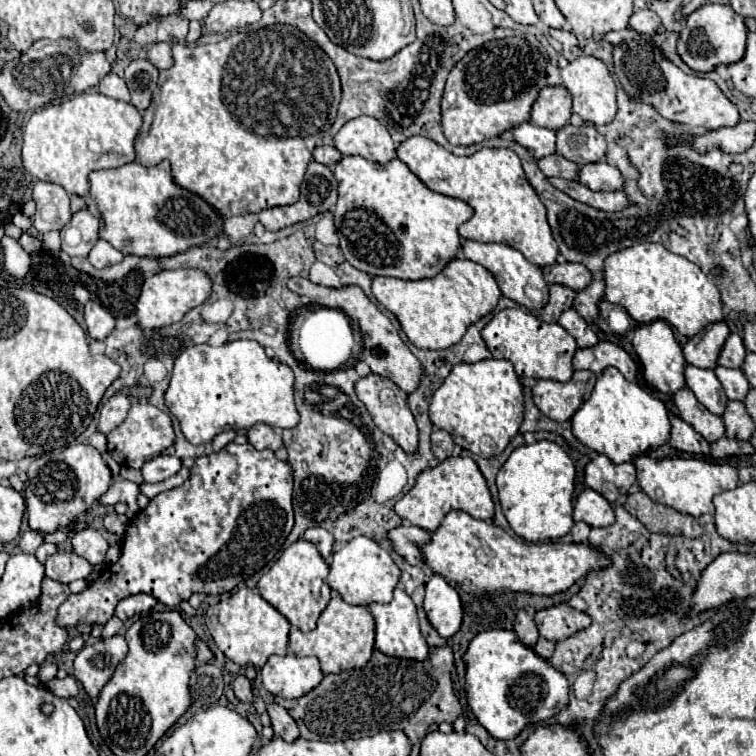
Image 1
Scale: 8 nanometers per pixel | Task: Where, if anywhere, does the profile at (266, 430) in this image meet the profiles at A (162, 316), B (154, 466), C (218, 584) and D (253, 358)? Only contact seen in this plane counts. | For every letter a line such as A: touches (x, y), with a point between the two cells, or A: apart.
A: apart
B: apart
C: touches (261, 449)
D: touches (266, 424)

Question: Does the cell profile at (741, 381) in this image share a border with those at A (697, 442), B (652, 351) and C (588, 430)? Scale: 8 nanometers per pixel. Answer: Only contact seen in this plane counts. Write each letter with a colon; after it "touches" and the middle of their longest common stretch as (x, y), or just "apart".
A: apart
B: apart
C: apart

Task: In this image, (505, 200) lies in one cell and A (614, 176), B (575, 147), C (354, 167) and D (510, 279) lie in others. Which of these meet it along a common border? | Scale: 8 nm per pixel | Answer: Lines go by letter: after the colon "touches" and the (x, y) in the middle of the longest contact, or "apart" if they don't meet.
A: apart
B: apart
C: touches (440, 194)
D: touches (508, 246)

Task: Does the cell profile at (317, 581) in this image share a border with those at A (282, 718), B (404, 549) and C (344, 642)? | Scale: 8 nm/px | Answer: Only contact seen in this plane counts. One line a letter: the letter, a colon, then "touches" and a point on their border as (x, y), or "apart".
A: apart
B: apart
C: touches (318, 617)

